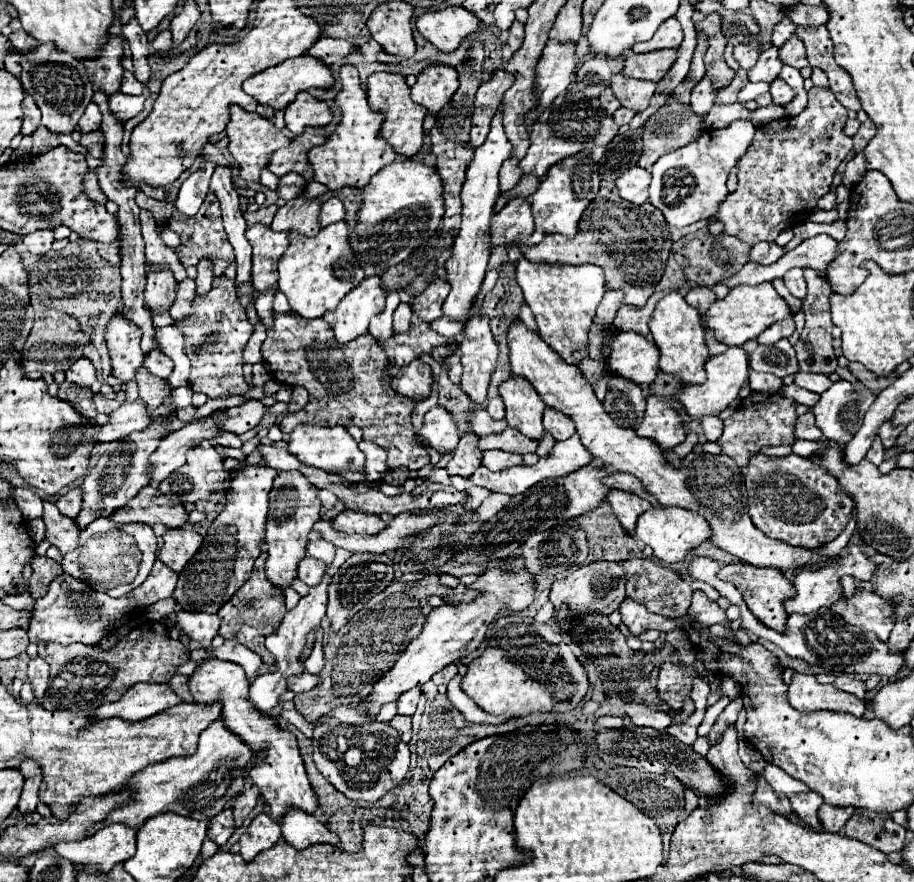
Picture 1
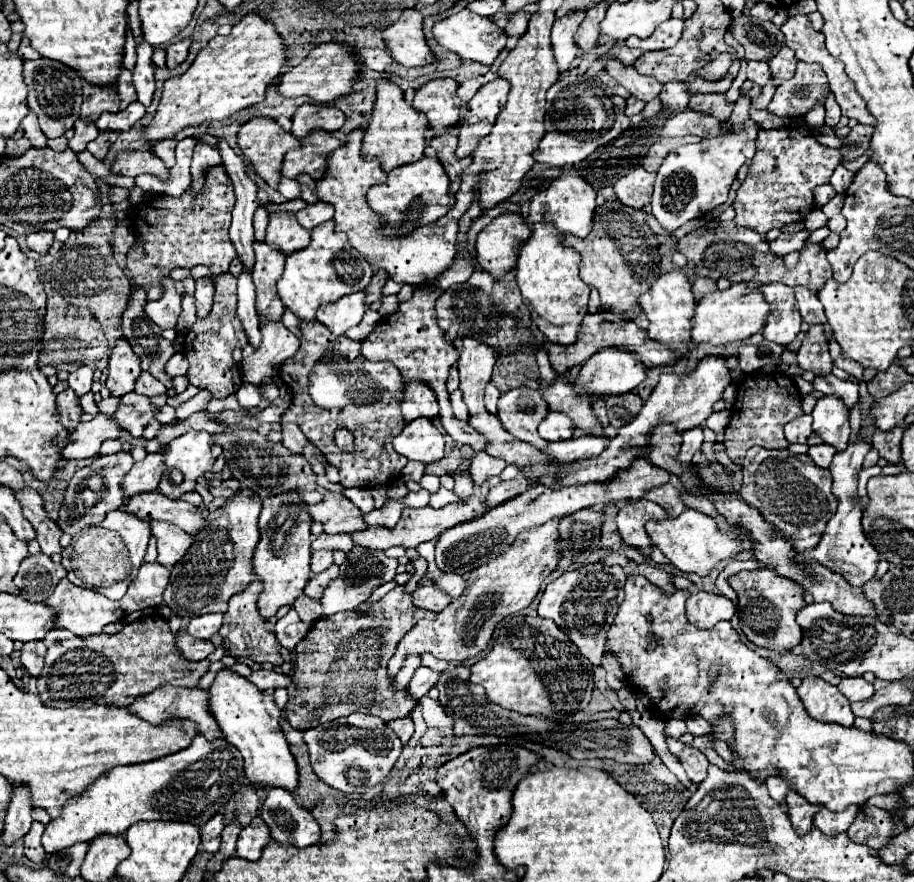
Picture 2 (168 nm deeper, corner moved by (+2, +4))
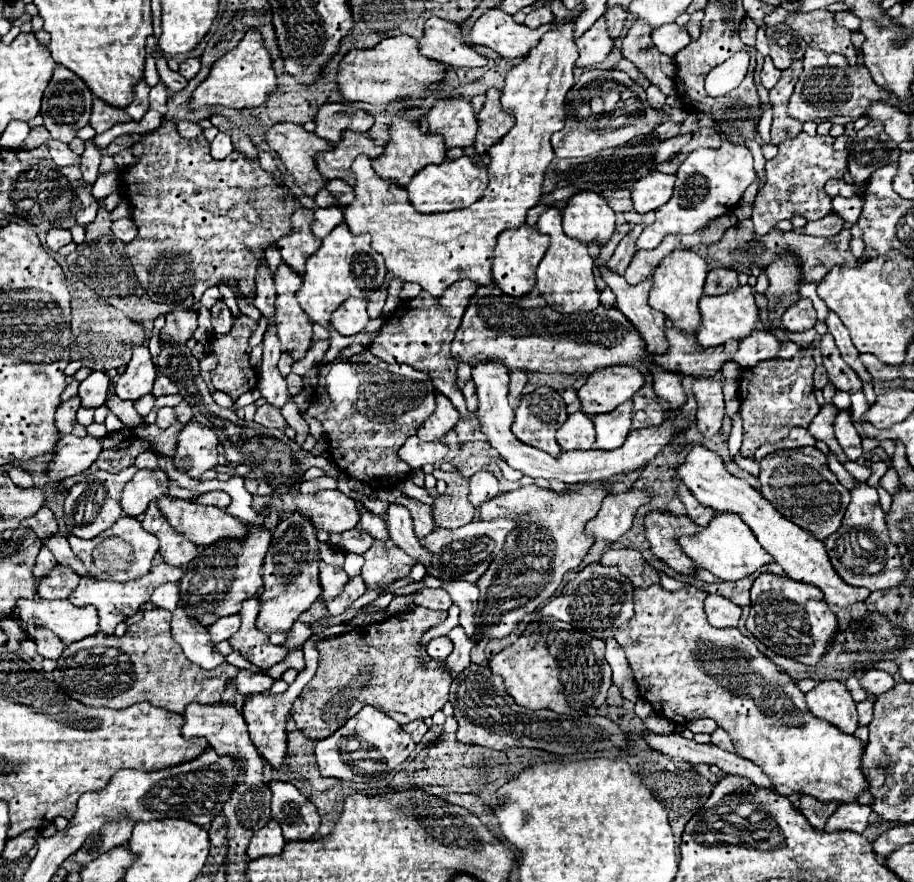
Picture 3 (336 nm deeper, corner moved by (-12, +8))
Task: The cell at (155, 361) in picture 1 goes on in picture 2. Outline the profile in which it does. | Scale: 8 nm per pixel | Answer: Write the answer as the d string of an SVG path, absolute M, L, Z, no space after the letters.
M176 352L172 356L172 360L168 362L168 374L172 374L172 376L184 376L188 372L188 368L190 368L188 360L180 352Z

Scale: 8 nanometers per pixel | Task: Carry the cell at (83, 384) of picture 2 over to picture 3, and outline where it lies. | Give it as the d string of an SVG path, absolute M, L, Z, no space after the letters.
M92 370L90 376L86 380L80 382L80 390L78 396L82 400L82 406L86 408L98 408L106 402L106 390L108 390L110 378L106 372L102 370Z

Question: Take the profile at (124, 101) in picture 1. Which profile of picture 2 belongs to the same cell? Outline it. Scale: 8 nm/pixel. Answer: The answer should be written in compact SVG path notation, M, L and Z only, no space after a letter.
M132 102L126 110L122 112L116 112L116 114L110 114L110 112L104 112L104 116L100 116L96 120L96 128L100 132L108 132L108 130L114 130L114 132L124 132L124 130L130 130L142 116L146 114L146 108L140 106L138 102Z

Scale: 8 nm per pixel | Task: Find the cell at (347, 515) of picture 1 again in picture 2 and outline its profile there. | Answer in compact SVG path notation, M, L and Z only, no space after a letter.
M326 492L322 502L308 506L308 512L312 520L322 522L326 534L344 534L366 528L362 512L344 494Z

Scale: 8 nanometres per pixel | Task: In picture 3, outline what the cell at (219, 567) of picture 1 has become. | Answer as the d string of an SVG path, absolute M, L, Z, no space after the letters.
M250 526L244 538L222 538L210 546L202 546L180 580L180 604L186 614L198 620L202 626L210 626L222 616L238 614L242 602L258 594L262 588L260 568L270 538L270 530L262 526Z

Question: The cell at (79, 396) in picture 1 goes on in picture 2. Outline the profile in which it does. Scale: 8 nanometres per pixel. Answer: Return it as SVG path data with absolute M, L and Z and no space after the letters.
M68 388L68 390L64 390L62 394L56 396L56 410L58 410L58 414L60 414L60 424L62 424L68 432L72 432L72 430L78 426L80 414L82 414L80 404L78 404L78 398L76 398L76 394L72 392L72 388Z

